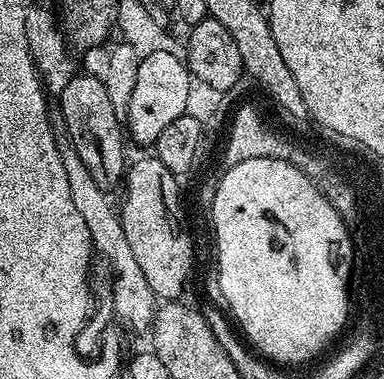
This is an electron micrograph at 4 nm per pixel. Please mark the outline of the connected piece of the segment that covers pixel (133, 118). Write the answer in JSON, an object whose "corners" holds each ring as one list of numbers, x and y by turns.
{"corners":[[155,52,142,56,137,69,137,85,129,101,125,131,139,143,153,145,161,132,177,117,188,114,187,102,191,99,193,76,186,62,176,52]]}

